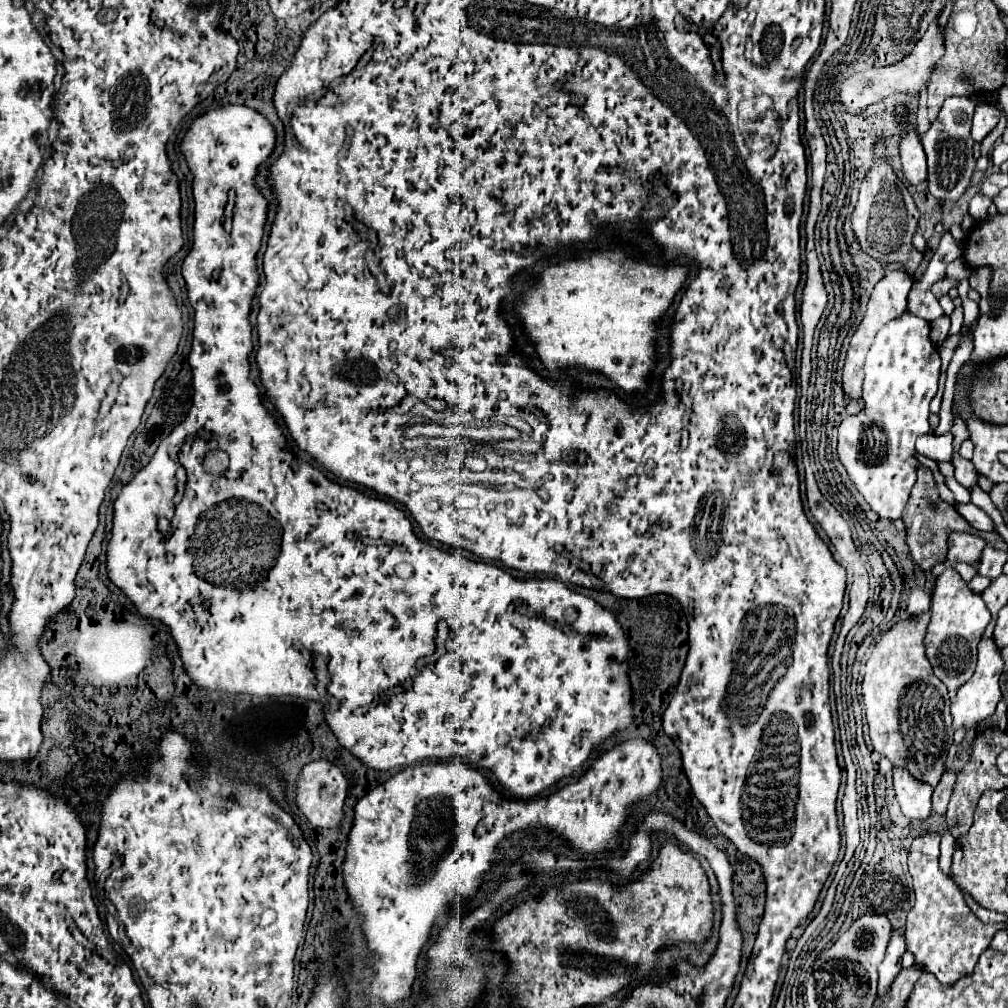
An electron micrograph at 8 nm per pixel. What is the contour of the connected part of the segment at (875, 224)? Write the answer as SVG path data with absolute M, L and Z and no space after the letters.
M877 141L873 151L875 151L873 165L871 165L869 173L865 175L865 179L861 183L859 201L857 201L855 211L851 215L853 231L855 231L855 237L859 239L861 247L869 255L879 257L885 265L893 263L893 261L899 261L905 267L905 271L913 275L917 265L921 263L921 257L923 257L911 243L911 237L917 229L919 211L915 207L913 197L907 193L905 183L897 177L893 167L887 163L887 145L885 145L885 141Z

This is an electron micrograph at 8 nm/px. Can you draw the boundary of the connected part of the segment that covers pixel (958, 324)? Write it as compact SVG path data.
M955 307L953 313L949 315L949 319L951 319L951 331L949 331L949 335L959 333L961 327L963 327L963 307Z

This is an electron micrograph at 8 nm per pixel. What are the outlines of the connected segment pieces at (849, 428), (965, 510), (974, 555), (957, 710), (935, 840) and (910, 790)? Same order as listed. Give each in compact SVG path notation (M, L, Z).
M911 313L889 321L875 337L867 361L865 361L865 381L863 381L863 401L865 409L857 415L847 415L839 425L839 443L837 453L845 465L851 481L857 491L865 497L871 509L885 519L899 519L909 493L917 481L919 461L915 459L915 441L917 437L929 433L929 403L937 393L937 381L941 371L941 357L933 341L929 339L929 321Z
M957 503L955 509L957 509L957 513L959 513L961 517L965 517L975 529L979 529L979 531L993 531L993 529L995 529L991 517L989 517L983 509L979 509L977 505L973 505L973 503Z
M953 531L949 535L949 551L947 551L947 557L953 559L953 561L963 561L963 563L977 565L983 547L985 547L985 541L979 535Z
M983 639L979 643L979 661L975 675L957 691L957 695L951 699L951 715L953 715L953 729L975 729L977 723L983 719L991 717L995 713L995 707L1001 699L1001 689L999 689L999 675L1003 669L1003 659L999 655L997 645L993 639Z
M932 832L911 843L907 863L915 887L915 905L907 915L905 943L915 955L915 963L923 963L925 971L931 971L943 985L951 985L973 971L979 955L1003 925L995 923L991 929L983 929L983 923L965 905L959 887L939 867L940 841L940 834Z
M893 769L893 787L897 793L897 801L901 811L909 819L927 819L931 813L931 785L917 781L907 769Z

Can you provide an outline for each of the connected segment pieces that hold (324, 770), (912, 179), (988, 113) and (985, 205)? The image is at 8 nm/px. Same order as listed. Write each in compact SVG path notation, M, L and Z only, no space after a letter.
M313 761L301 769L297 775L295 803L299 811L311 821L313 827L337 827L343 819L343 803L347 795L347 779L329 761Z
M905 131L901 139L901 161L905 179L917 187L927 179L927 157L921 149L921 141L913 131Z
M983 101L977 105L975 109L975 117L973 117L973 139L979 143L1001 119L1001 109L993 103L993 101Z
M975 195L973 199L971 199L971 203L969 203L969 215L979 223L979 221L985 221L987 217L989 217L989 199L987 197L983 197L983 195Z

